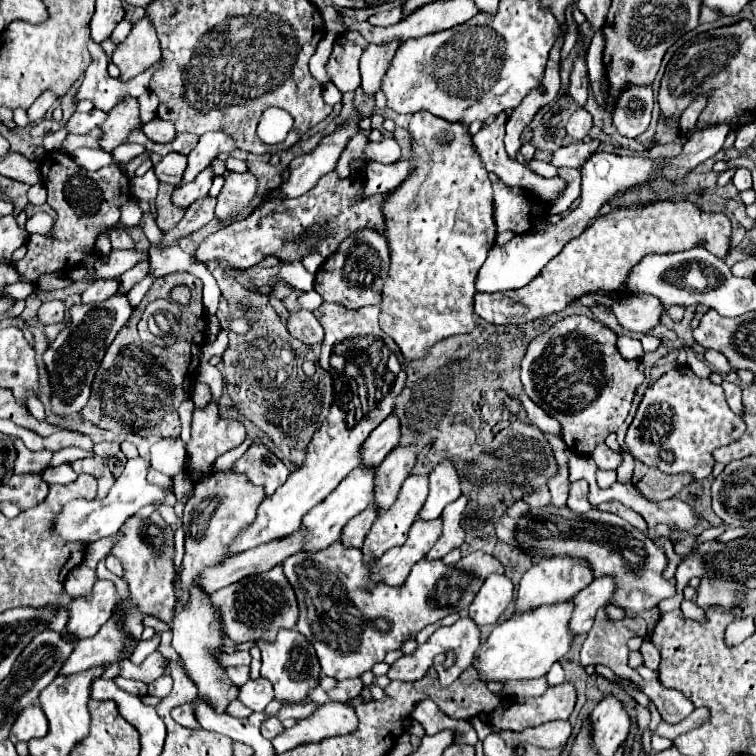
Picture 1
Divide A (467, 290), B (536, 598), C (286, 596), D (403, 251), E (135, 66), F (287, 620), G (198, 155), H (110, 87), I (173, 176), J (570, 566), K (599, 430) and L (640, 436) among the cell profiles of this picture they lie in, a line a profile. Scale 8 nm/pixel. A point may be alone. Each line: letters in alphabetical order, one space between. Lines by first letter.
A D
B J
C F
E
G
H
I
K
L

